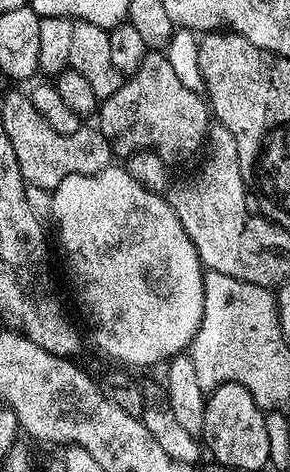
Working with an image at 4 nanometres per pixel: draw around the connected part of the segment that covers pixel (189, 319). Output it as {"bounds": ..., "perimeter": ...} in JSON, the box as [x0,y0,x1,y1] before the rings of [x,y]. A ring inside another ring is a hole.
{"bounds":[49,164,204,368],"perimeter":[[[112,164],[104,172],[99,174],[91,174],[89,176],[79,176],[76,178],[69,178],[68,180],[60,180],[60,184],[49,195],[50,198],[50,210],[54,213],[54,222],[58,225],[58,242],[62,245],[62,250],[66,253],[66,266],[70,269],[70,278],[74,281],[74,294],[78,297],[78,302],[82,305],[82,310],[86,313],[86,318],[90,321],[90,338],[98,345],[98,350],[106,358],[111,358],[111,363],[121,364],[126,368],[135,368],[134,366],[154,366],[165,363],[171,358],[175,358],[180,353],[189,351],[192,340],[196,336],[196,332],[200,328],[200,320],[204,316],[204,267],[200,256],[196,252],[196,248],[192,244],[192,240],[188,240],[188,232],[184,232],[184,224],[180,224],[180,220],[176,216],[176,212],[171,208],[169,201],[161,194],[153,194],[152,191],[146,190],[144,184],[140,184],[136,180],[130,178],[130,174],[121,165]]]}

